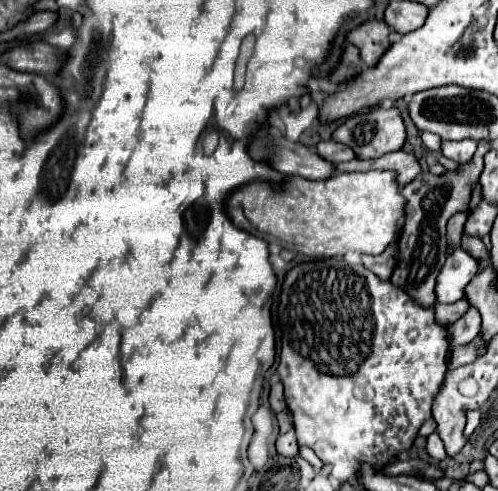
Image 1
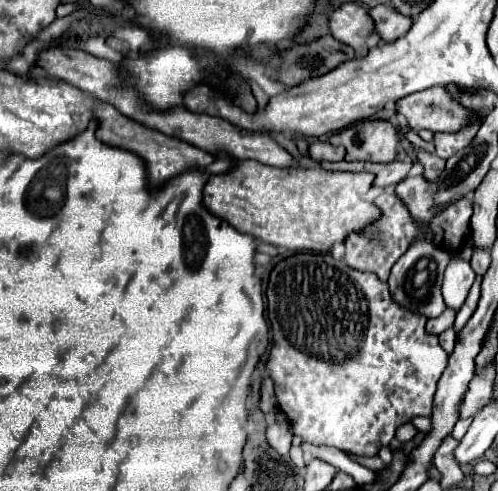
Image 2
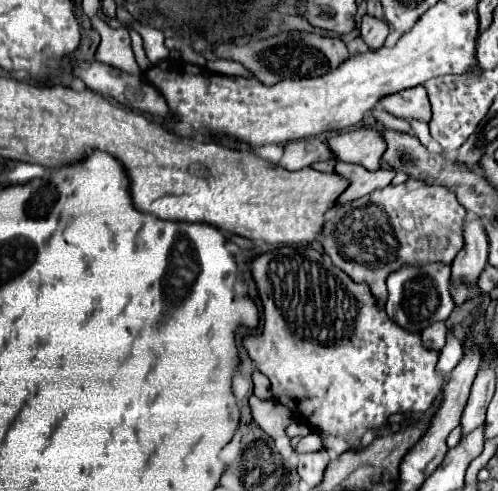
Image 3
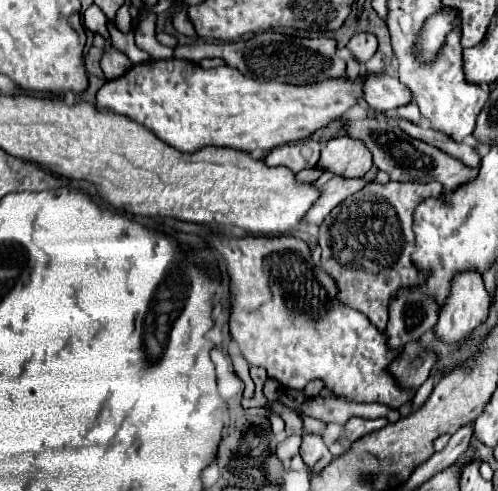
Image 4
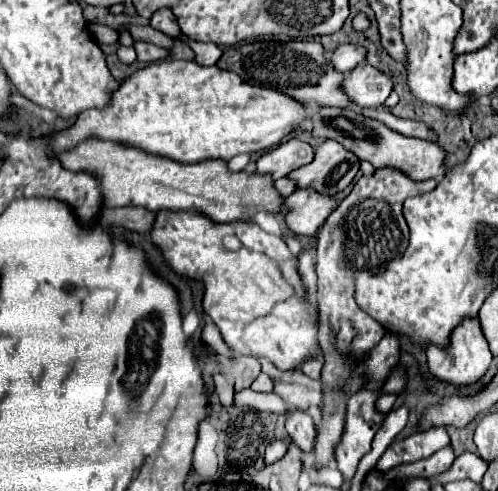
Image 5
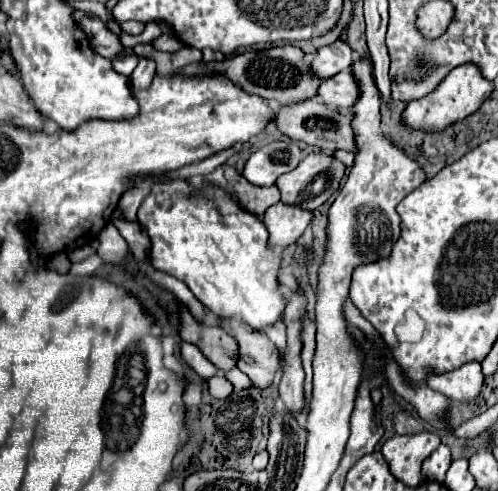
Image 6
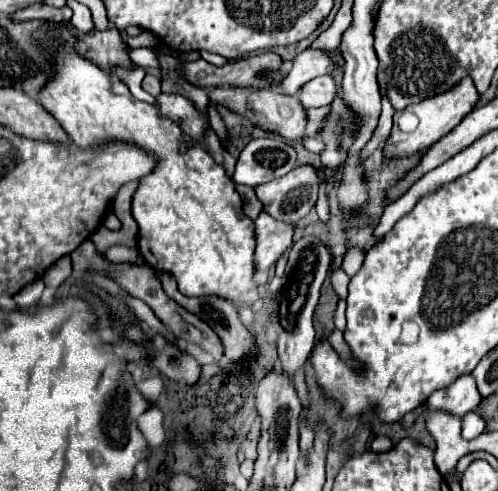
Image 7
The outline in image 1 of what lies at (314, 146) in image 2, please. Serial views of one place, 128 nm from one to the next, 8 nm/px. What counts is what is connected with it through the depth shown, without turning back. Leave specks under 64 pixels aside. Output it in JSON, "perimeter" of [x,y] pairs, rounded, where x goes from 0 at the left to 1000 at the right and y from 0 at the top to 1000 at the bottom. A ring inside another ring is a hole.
{"perimeter":[[[659,285],[659,289],[639,289],[639,293],[635,293],[635,305],[639,305],[639,314],[643,314],[651,326],[659,326],[659,330],[667,330],[667,334],[699,330],[699,326],[715,322],[711,310],[707,310],[707,301],[699,301],[695,293],[667,289],[667,285]]]}

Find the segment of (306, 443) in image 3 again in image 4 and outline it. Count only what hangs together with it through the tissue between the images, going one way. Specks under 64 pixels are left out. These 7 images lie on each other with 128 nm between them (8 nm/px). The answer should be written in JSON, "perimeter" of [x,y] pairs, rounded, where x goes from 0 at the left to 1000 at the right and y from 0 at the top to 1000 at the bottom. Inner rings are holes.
{"perimeter":[[[574,888],[566,900],[558,900],[554,929],[562,937],[582,937],[586,929],[598,925],[598,912],[602,912],[602,888]]]}

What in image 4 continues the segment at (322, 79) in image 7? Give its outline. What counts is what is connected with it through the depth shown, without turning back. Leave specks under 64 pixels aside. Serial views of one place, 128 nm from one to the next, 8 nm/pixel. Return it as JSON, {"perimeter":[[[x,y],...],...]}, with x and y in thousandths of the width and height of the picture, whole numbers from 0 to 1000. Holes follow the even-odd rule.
{"perimeter":[[[739,147],[739,155],[731,155],[727,183],[731,204],[755,228],[787,228],[791,220],[827,204],[819,179],[775,147]]]}

